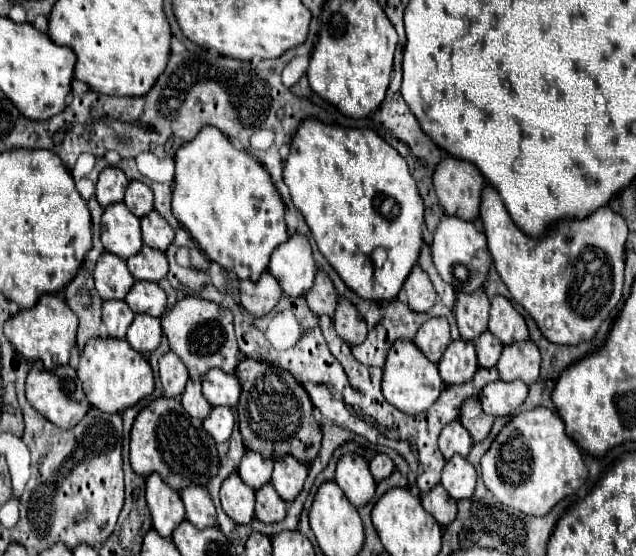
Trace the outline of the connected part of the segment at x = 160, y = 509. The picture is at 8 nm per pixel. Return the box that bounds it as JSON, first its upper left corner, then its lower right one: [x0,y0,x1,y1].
[145,473,185,537]

